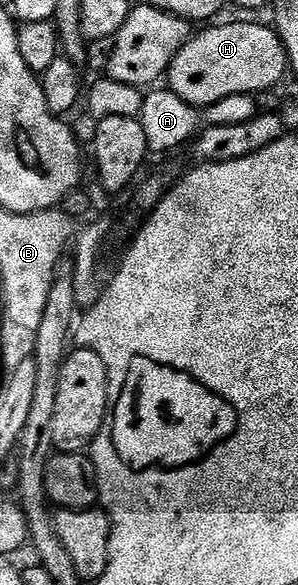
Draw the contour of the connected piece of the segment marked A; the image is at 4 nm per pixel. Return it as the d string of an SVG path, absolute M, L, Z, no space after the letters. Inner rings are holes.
M169 87L157 89L150 91L155 91L155 93L147 92L143 96L142 112L140 114L140 120L144 127L146 148L151 154L170 153L173 149L180 148L190 136L193 138L203 126L219 125L220 127L232 127L240 123L248 123L253 117L258 116L260 112L260 106L254 102L257 100L248 93L228 95L228 99L220 99L216 103L201 109L185 102Z

